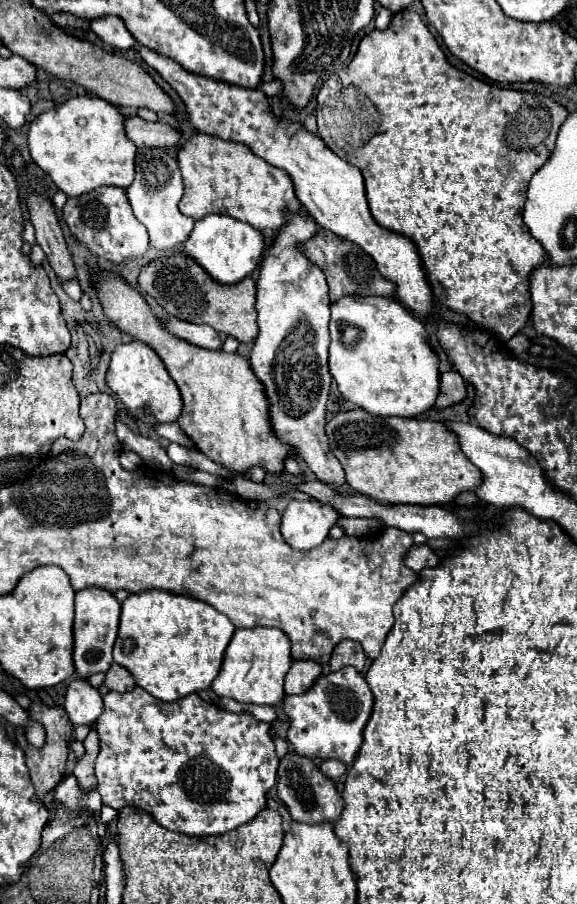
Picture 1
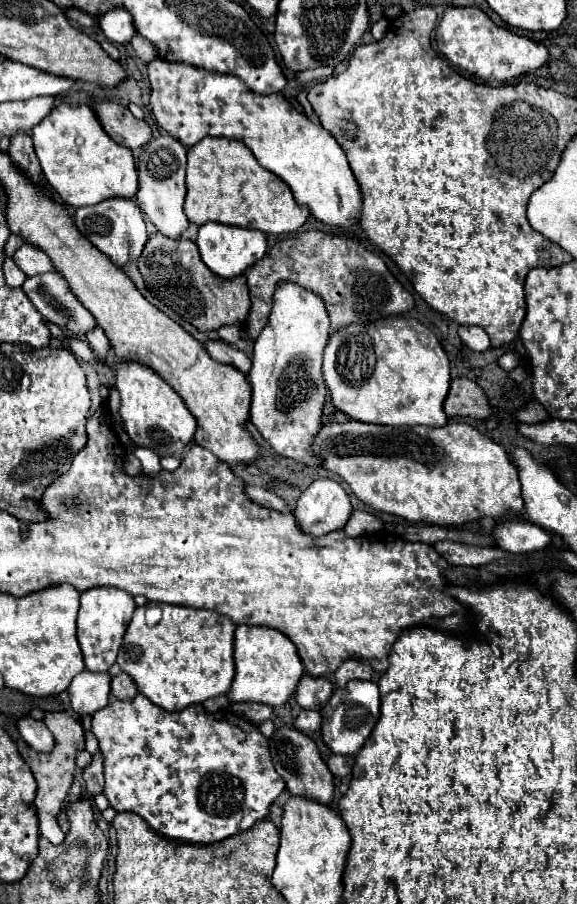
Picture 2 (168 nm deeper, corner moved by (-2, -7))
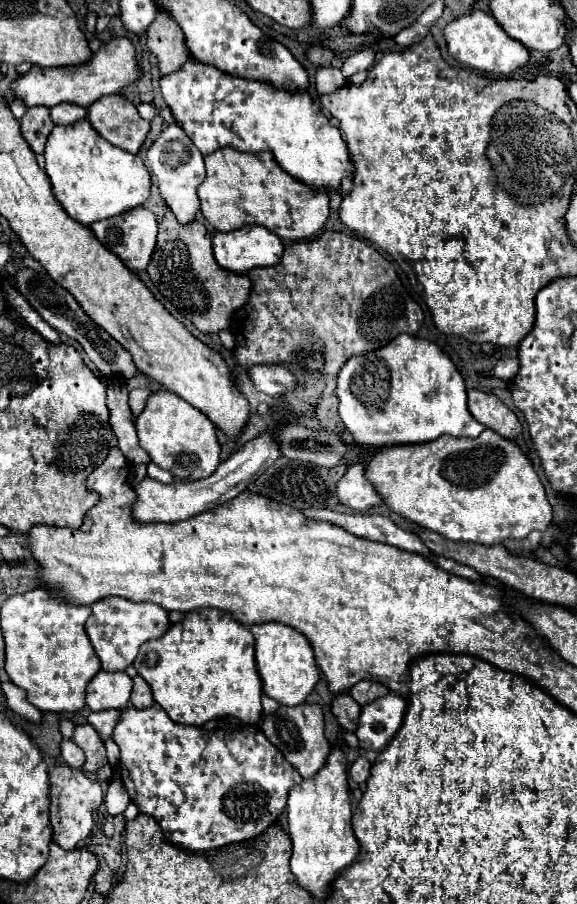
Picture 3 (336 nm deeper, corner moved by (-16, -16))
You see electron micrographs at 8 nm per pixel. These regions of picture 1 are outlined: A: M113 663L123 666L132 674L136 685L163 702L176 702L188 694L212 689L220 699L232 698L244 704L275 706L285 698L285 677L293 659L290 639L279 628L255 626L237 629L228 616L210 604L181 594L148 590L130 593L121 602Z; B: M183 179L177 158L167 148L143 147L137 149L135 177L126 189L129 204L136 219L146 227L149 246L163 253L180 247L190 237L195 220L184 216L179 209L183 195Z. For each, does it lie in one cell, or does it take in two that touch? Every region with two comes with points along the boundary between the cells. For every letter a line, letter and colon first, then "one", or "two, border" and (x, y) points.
A: two, border (236, 628), (224, 650), (222, 663), (217, 676), (210, 684), (211, 688)
B: one

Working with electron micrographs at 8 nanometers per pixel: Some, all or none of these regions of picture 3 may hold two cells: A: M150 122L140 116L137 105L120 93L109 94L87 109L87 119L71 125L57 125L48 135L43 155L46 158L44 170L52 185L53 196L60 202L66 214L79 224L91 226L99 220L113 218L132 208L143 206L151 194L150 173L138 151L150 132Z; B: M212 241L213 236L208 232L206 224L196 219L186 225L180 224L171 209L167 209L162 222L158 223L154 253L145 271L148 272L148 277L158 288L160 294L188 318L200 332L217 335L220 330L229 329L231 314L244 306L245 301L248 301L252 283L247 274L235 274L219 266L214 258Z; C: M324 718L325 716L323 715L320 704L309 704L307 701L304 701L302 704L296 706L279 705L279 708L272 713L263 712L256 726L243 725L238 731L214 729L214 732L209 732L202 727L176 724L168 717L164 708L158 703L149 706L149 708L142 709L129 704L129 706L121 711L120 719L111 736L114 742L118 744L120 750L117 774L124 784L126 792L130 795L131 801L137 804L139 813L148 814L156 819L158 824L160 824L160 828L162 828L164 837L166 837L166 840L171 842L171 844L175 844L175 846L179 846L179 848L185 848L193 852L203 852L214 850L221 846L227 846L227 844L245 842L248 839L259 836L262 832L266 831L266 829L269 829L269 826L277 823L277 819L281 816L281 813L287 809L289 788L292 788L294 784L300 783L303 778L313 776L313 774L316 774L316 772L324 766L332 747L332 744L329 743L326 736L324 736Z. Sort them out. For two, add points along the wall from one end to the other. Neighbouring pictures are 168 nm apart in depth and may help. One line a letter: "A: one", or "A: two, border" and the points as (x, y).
A: two, border (87, 118), (89, 123), (113, 145), (125, 149), (129, 153), (137, 154)
B: one
C: two, border (256, 725), (292, 764), (302, 778)

